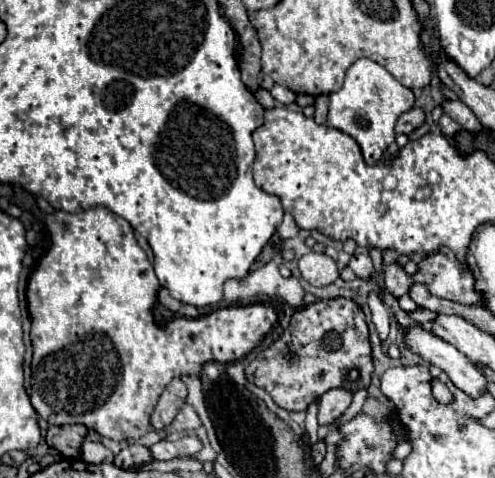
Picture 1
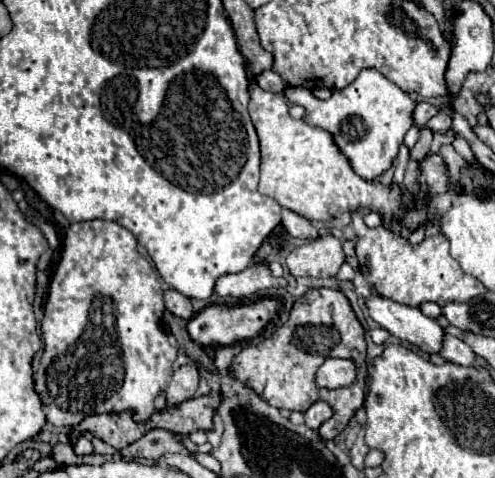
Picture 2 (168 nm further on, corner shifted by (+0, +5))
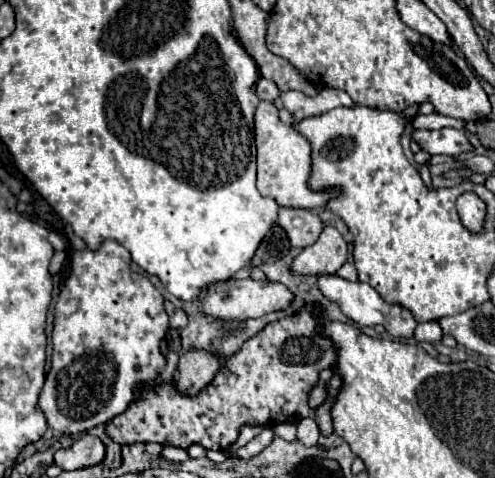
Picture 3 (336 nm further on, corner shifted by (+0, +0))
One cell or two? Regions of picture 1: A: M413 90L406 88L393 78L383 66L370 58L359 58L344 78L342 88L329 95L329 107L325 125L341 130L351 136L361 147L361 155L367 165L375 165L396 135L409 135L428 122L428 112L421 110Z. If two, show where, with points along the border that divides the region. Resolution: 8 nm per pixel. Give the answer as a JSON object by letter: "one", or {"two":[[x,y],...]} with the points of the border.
{"A":{"two":[[417,105],[405,111],[396,120],[394,123],[394,132],[396,134]]}}

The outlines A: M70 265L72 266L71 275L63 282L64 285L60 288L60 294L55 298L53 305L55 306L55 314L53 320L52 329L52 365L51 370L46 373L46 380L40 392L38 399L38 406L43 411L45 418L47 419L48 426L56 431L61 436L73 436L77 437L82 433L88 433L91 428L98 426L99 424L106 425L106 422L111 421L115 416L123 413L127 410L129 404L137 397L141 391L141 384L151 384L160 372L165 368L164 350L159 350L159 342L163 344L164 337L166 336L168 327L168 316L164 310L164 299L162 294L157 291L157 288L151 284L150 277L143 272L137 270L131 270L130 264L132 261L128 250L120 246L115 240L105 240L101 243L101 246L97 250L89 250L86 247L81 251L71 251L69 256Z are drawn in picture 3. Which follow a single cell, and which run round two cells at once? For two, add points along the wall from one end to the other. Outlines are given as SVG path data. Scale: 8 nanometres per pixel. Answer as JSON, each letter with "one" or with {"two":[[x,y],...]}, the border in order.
{"A":"one"}

